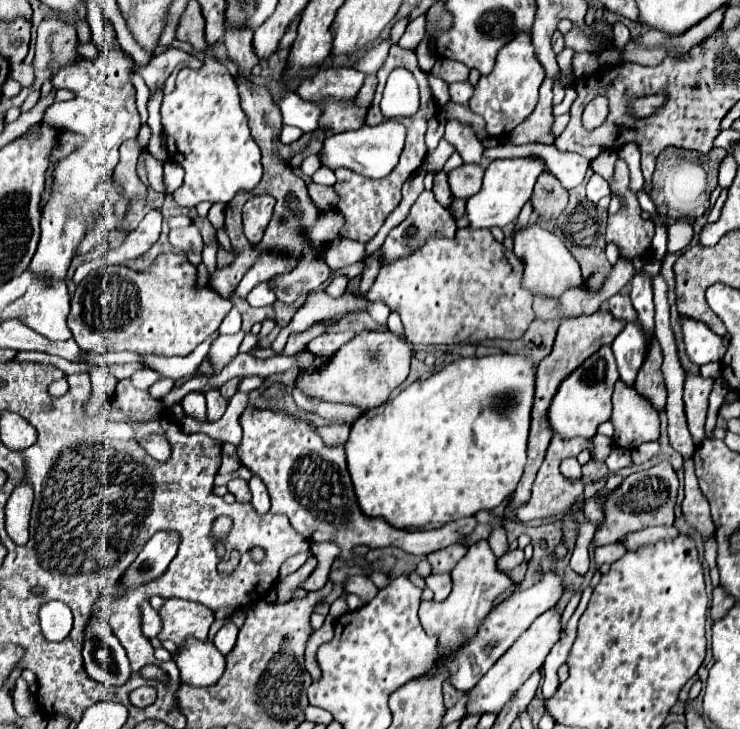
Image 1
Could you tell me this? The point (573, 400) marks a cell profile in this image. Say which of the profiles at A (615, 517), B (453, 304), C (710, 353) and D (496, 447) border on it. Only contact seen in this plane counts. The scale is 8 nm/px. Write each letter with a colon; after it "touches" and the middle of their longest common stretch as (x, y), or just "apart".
A: apart
B: apart
C: apart
D: apart

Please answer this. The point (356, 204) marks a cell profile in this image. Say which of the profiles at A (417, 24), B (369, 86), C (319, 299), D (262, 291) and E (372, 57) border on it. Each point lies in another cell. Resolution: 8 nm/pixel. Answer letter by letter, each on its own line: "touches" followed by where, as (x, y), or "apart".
A: touches (404, 48)
B: touches (374, 91)
C: apart
D: apart
E: touches (384, 61)

